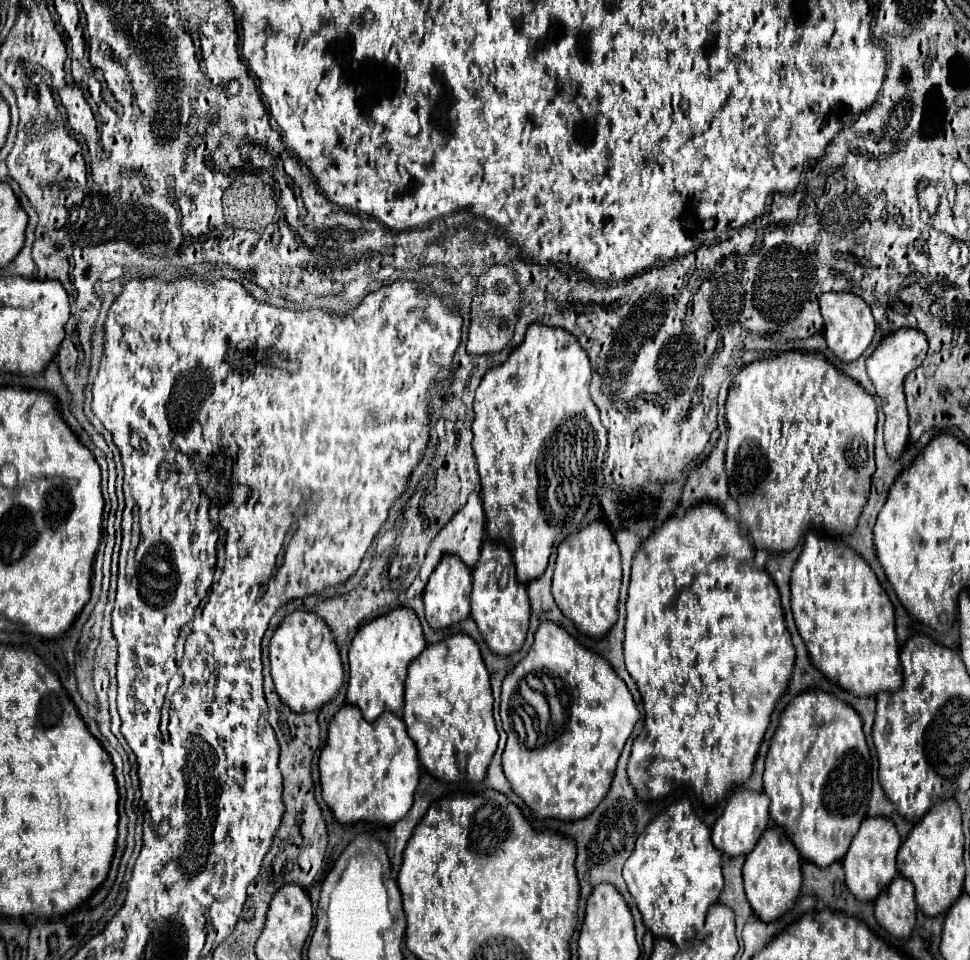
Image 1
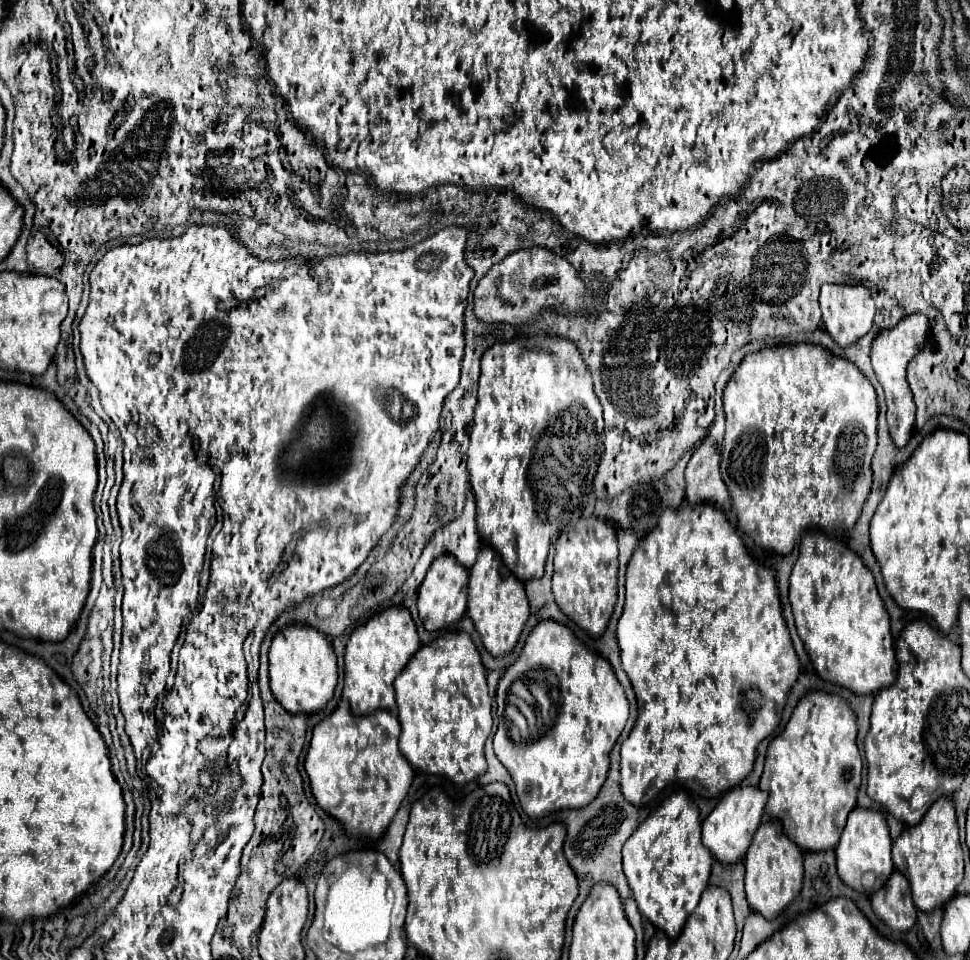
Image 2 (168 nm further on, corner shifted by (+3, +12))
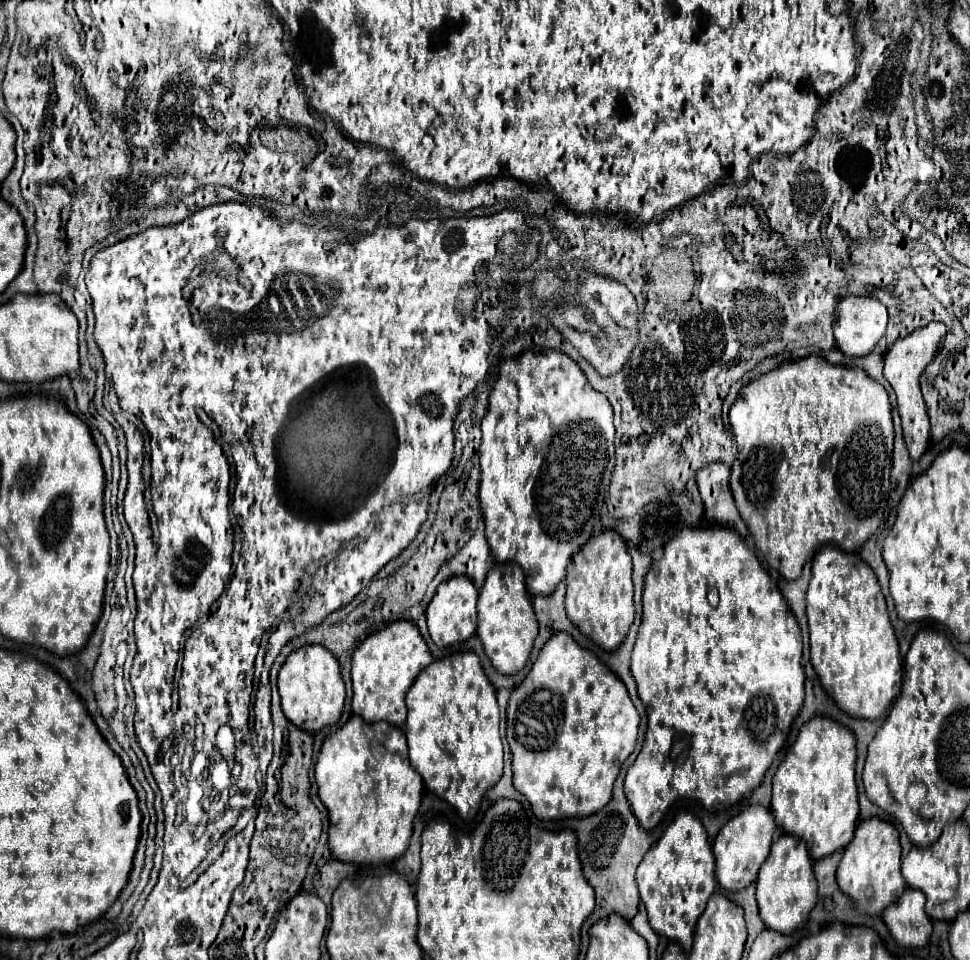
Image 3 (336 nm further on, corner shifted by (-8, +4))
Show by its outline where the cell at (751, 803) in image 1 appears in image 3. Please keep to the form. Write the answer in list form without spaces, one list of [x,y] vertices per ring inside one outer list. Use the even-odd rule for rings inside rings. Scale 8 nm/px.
[[[759,804],[745,808],[719,830],[713,842],[713,854],[715,854],[715,878],[723,890],[739,892],[747,888],[751,882],[755,882],[761,864],[769,856],[773,830],[775,830],[773,814]]]

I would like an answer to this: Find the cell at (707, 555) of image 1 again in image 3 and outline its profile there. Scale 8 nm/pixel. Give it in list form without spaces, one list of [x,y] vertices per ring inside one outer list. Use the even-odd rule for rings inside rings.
[[[707,524],[707,526],[697,526],[697,528],[683,528],[673,540],[667,542],[663,558],[653,562],[649,574],[645,576],[643,622],[639,626],[639,636],[637,636],[633,656],[631,656],[631,672],[637,682],[637,692],[639,692],[639,698],[643,700],[643,704],[647,708],[647,716],[649,716],[643,748],[625,778],[625,796],[633,808],[633,814],[639,820],[641,828],[653,830],[661,822],[667,808],[677,798],[699,800],[699,802],[703,802],[703,806],[709,812],[719,812],[725,808],[725,804],[727,806],[737,804],[739,800],[743,800],[747,794],[751,794],[761,784],[765,772],[773,764],[775,754],[783,746],[787,732],[805,700],[805,686],[803,686],[805,672],[801,666],[801,648],[803,648],[803,638],[801,638],[801,628],[797,624],[795,614],[783,600],[779,588],[773,584],[769,574],[761,568],[755,552],[743,544],[743,540],[739,538],[737,532],[733,532],[731,528],[725,528],[721,524]],[[711,588],[717,588],[719,596],[721,596],[721,602],[717,608],[711,608],[707,602],[707,592]],[[683,752],[687,752],[687,758],[683,762],[679,762],[679,756]]]

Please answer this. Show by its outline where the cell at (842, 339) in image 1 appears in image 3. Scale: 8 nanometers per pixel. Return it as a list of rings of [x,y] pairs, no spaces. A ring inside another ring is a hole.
[[[847,296],[847,298],[843,298],[839,302],[837,312],[835,312],[833,332],[835,332],[837,348],[845,356],[865,356],[885,336],[885,326],[887,326],[887,308],[877,298],[869,298],[869,296]]]

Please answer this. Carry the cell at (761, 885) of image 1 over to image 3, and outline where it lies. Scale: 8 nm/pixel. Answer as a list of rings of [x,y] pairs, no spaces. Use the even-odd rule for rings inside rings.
[[[783,834],[771,846],[771,854],[759,870],[757,902],[759,902],[761,920],[765,922],[767,928],[773,928],[775,932],[791,934],[801,922],[807,920],[809,912],[817,902],[817,880],[803,840],[791,834]]]

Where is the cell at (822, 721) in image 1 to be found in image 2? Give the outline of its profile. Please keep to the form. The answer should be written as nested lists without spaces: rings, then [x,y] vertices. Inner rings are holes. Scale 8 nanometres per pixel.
[[[812,690],[798,700],[784,732],[778,734],[768,746],[764,774],[760,778],[760,788],[768,792],[766,812],[772,818],[780,820],[786,830],[786,836],[790,836],[790,840],[794,840],[794,844],[798,844],[806,852],[822,852],[836,848],[848,812],[856,808],[856,796],[862,782],[858,730],[858,716],[842,696]]]

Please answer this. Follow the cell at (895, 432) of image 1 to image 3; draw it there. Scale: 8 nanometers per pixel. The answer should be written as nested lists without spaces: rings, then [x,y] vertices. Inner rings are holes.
[[[931,322],[923,328],[917,328],[909,336],[895,340],[889,346],[889,350],[885,352],[883,376],[889,380],[889,384],[893,386],[895,394],[897,394],[897,410],[899,410],[901,420],[903,420],[903,436],[905,436],[905,444],[909,448],[911,460],[919,460],[923,456],[923,452],[927,450],[929,438],[931,438],[929,416],[927,416],[923,394],[921,394],[919,378],[921,378],[923,370],[927,368],[927,364],[935,358],[935,354],[939,350],[939,342],[943,340],[943,336],[945,336],[945,324]]]

